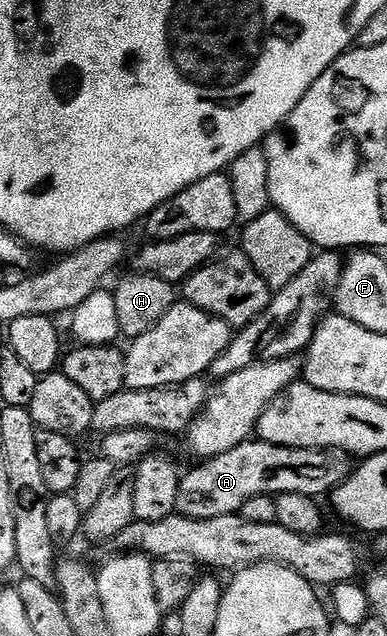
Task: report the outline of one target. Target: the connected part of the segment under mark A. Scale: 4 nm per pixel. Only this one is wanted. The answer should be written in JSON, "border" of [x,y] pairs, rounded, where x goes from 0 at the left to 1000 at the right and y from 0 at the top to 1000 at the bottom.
{"border":[[[643,690],[605,703],[602,708],[584,709],[561,719],[527,722],[509,737],[478,742],[468,748],[455,780],[452,805],[496,818],[563,816],[574,810],[597,807],[618,808],[620,799],[646,785],[659,781],[713,781],[726,775],[739,778],[791,778],[809,785],[827,785],[827,780],[855,777],[902,750],[902,720],[866,709],[845,706],[773,706],[770,703],[739,703],[736,700],[711,700],[687,697],[669,690]]]}

